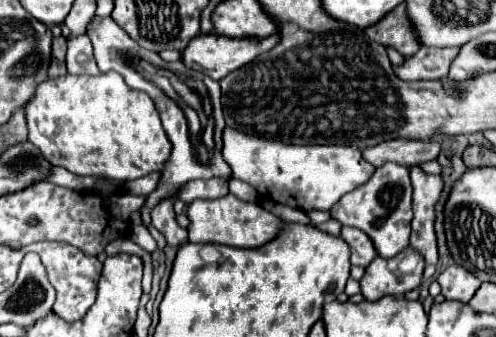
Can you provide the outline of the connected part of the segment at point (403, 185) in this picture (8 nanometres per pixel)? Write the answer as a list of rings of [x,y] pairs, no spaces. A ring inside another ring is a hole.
[[[383,163],[375,169],[371,179],[355,189],[355,193],[347,193],[341,197],[339,203],[331,207],[331,219],[339,221],[341,225],[357,227],[365,231],[379,257],[395,257],[409,245],[409,233],[411,233],[411,179],[409,179],[409,167],[397,165],[397,163]]]

